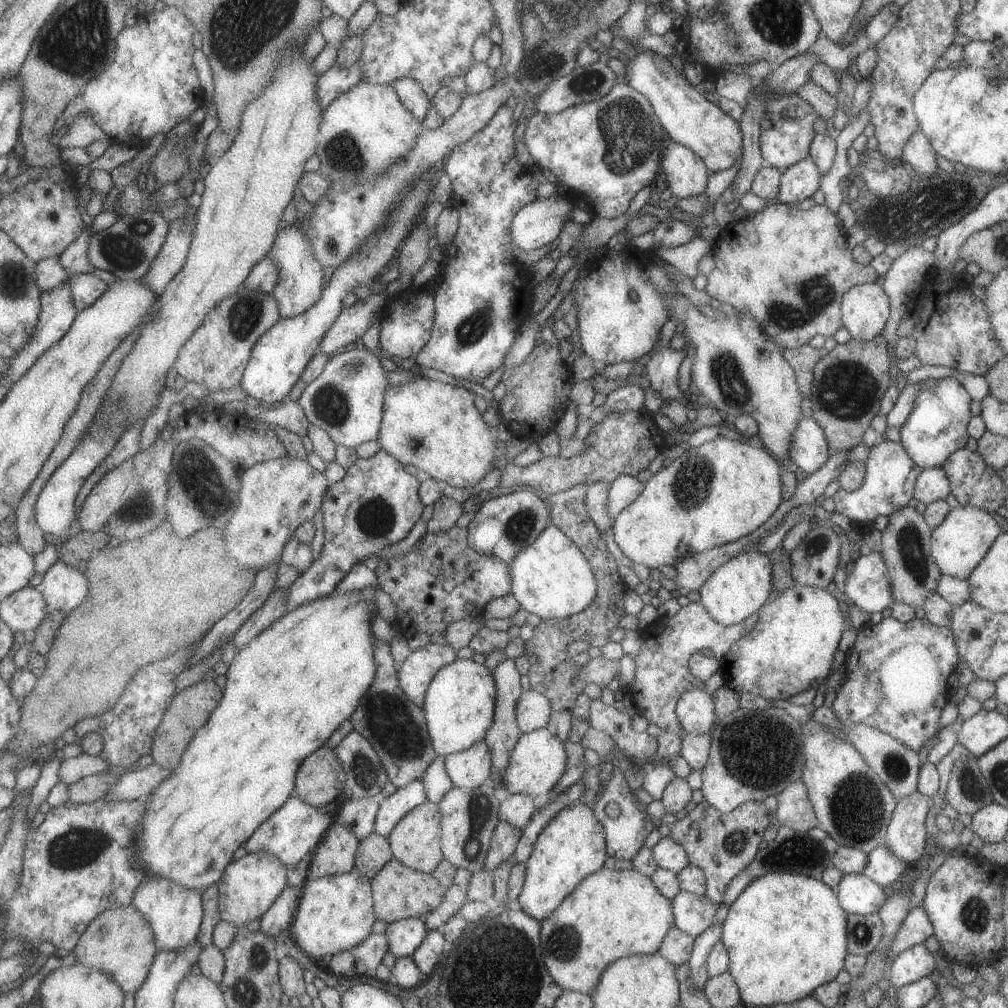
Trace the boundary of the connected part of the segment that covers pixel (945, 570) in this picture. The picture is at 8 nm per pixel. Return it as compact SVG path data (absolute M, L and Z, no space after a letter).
M960 505L950 509L946 520L938 528L933 528L930 552L942 575L967 579L984 560L1001 532L1000 524L986 510L972 505Z

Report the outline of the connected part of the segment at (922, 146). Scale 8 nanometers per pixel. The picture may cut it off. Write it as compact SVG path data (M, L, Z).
M918 129L910 136L902 150L903 159L920 174L934 174L940 168L937 163L937 152L932 148L928 137Z

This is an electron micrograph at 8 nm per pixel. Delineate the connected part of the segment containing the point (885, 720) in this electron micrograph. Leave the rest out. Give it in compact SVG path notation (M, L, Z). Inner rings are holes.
M891 616L871 625L866 624L858 630L858 640L845 658L843 685L836 691L831 708L844 726L857 723L872 726L919 752L933 742L945 703L948 703L948 676L959 662L954 634L950 627L936 626L926 618L915 617L910 622L900 622Z

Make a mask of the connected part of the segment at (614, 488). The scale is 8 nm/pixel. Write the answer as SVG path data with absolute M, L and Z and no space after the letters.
M630 475L619 476L611 484L612 486L608 490L608 514L610 514L610 518L616 518L621 511L624 511L624 508L634 503L646 486L636 476Z

